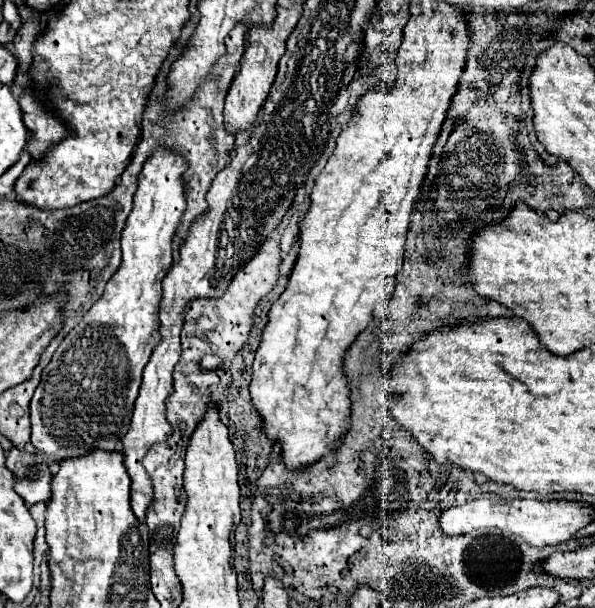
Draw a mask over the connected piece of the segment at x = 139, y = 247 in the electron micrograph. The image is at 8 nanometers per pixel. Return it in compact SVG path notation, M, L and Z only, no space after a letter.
M156 147L152 157L146 161L138 189L134 195L134 207L126 219L122 231L122 265L108 281L104 295L92 305L92 309L80 319L80 323L62 339L52 361L42 371L42 381L30 401L30 421L32 421L32 445L38 453L46 455L50 461L64 461L72 457L90 455L96 449L118 451L122 435L130 427L130 415L134 409L134 399L138 397L138 387L142 381L142 371L160 341L158 333L158 307L162 299L162 279L172 265L172 239L176 225L186 209L182 171L186 171L186 161L170 151L168 147Z

